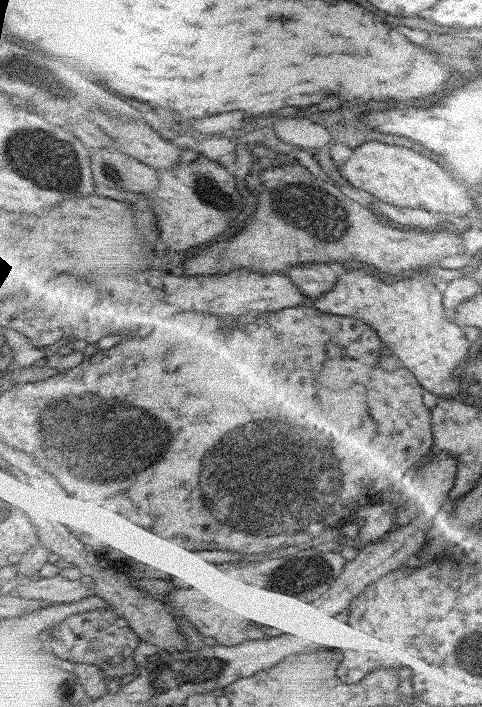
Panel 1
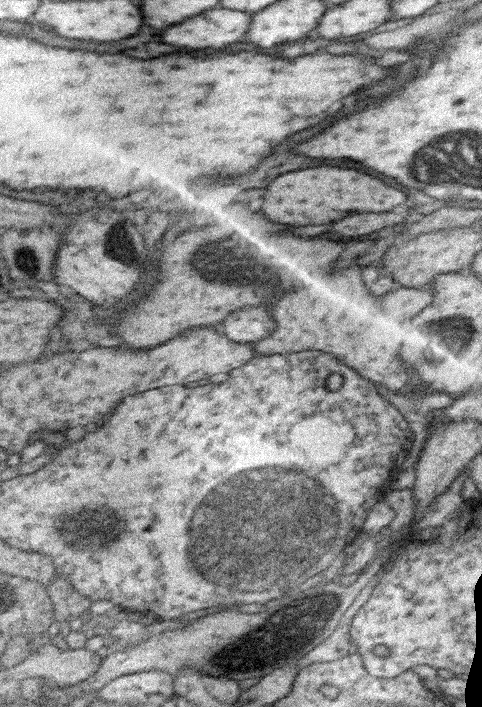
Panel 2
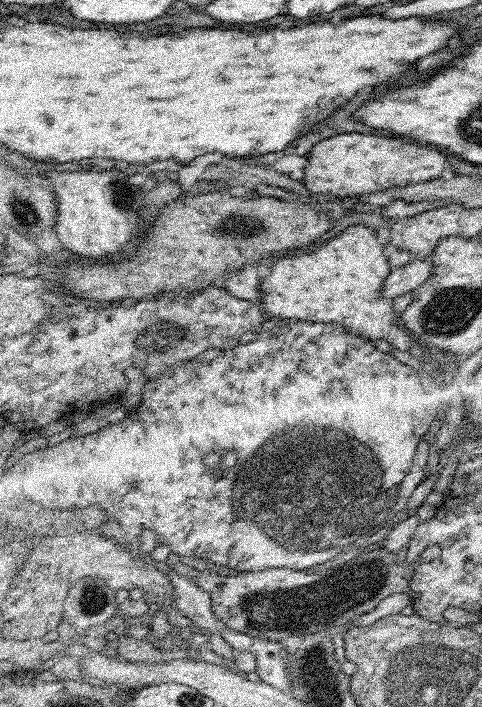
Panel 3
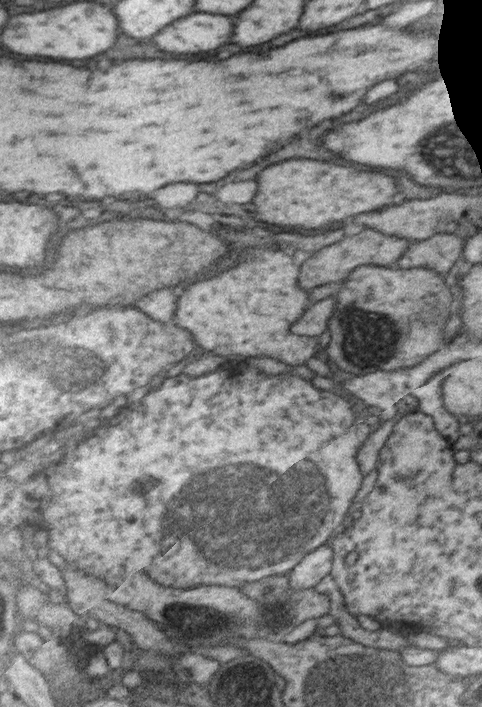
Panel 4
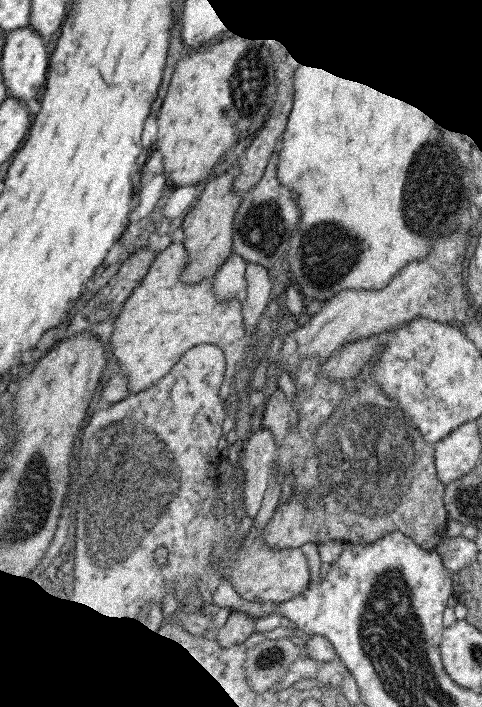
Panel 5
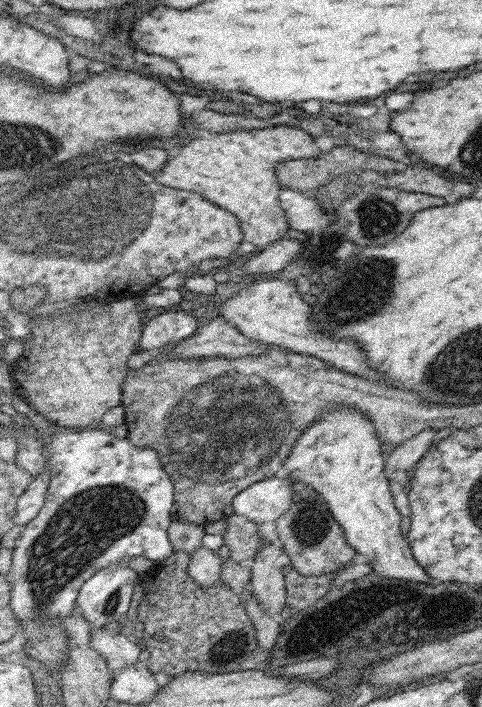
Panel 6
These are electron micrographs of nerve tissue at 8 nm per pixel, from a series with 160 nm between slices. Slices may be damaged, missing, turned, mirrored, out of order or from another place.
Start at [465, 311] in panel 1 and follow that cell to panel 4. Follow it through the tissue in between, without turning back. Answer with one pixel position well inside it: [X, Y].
[315, 321]

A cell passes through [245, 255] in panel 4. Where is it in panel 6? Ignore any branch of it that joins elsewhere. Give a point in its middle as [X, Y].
[237, 170]

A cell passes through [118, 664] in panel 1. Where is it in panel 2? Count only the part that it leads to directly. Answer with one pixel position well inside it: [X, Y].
[153, 688]

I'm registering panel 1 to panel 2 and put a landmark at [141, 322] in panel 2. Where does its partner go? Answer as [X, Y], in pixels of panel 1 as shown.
[196, 245]

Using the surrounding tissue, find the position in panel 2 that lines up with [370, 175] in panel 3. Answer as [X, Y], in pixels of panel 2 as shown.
[344, 207]

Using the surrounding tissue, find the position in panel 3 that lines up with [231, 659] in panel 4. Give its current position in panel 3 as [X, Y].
[298, 639]

